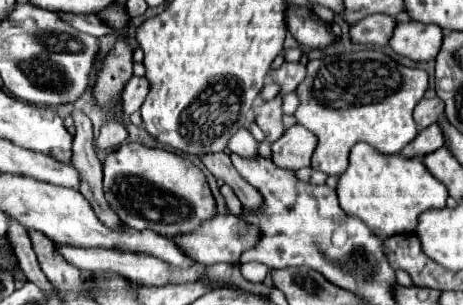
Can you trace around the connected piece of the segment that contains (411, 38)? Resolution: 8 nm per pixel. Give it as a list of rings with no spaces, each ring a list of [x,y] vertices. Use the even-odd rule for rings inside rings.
[[[398,23],[390,39],[390,47],[412,61],[436,59],[442,45],[442,29],[434,23]]]

